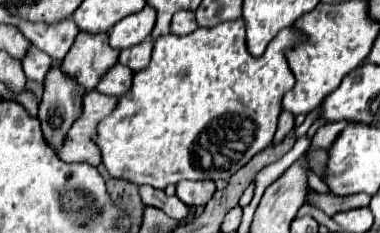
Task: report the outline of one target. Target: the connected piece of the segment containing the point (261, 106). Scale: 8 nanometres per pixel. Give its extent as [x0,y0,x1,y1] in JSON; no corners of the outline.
[93,19,299,189]

